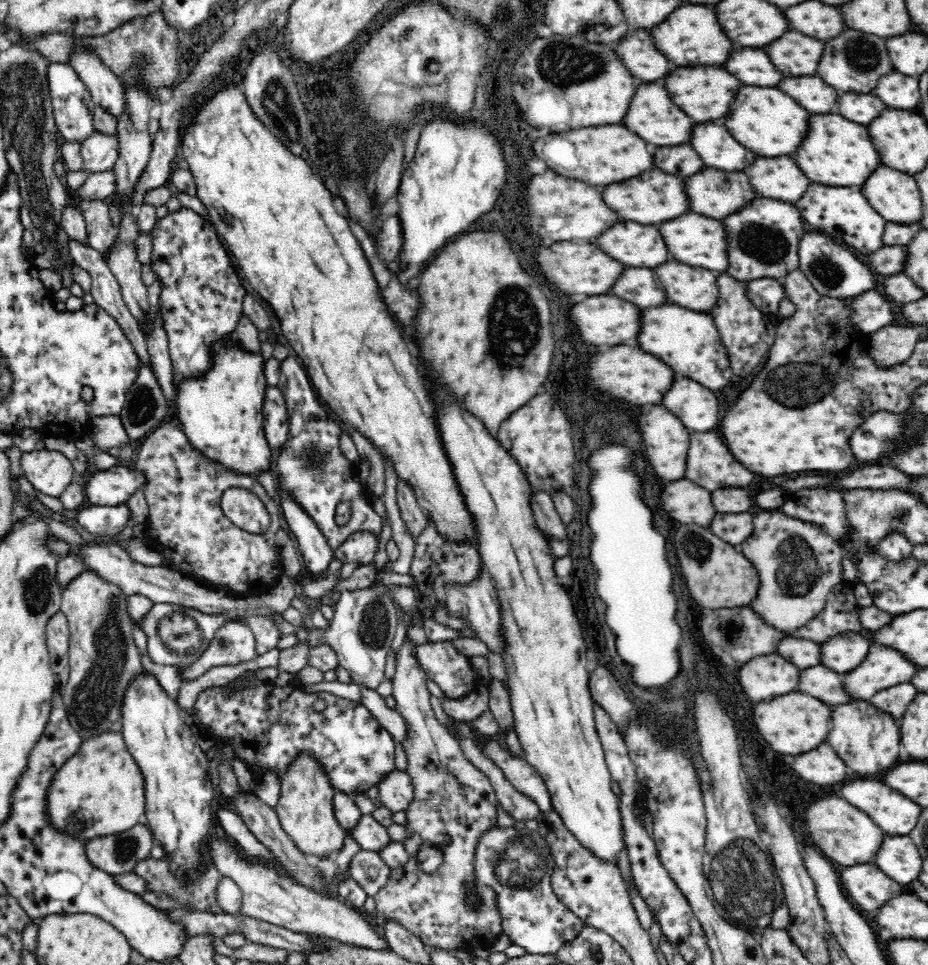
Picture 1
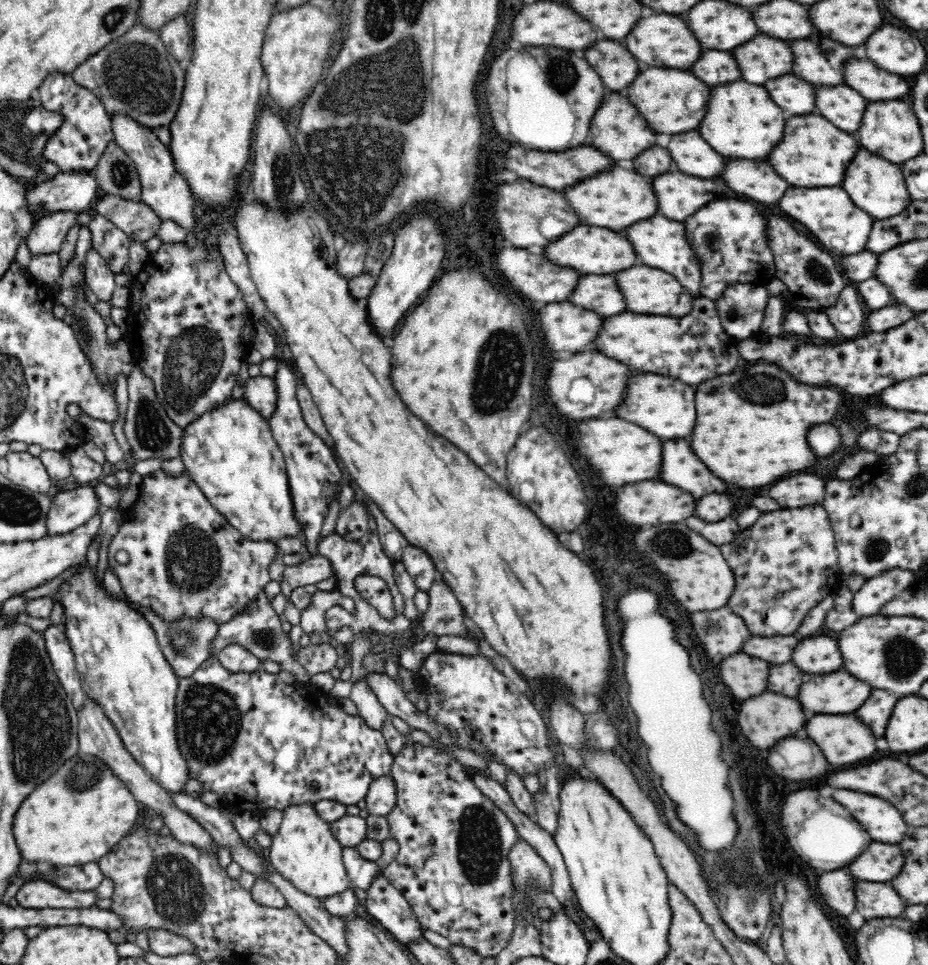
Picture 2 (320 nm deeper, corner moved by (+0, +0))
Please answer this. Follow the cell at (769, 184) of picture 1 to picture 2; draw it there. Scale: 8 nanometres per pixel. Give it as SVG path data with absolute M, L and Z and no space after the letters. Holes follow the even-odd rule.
M732 160L722 178L736 194L762 204L776 204L788 190L788 182L784 182L772 166L762 160Z

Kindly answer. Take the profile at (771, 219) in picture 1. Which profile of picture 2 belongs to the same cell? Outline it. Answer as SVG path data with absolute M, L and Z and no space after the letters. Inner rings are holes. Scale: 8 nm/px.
M714 200L692 214L686 224L686 240L690 243L701 272L701 294L716 300L729 284L765 284L774 279L774 262L766 240L767 223L752 204L738 200Z

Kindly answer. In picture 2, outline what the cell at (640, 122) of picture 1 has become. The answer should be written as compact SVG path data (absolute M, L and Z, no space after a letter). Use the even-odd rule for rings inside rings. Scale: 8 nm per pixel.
M608 94L600 102L590 124L590 144L598 148L601 154L610 156L612 160L634 160L640 152L656 144L656 134L646 126L644 118L632 108L630 100L618 94Z

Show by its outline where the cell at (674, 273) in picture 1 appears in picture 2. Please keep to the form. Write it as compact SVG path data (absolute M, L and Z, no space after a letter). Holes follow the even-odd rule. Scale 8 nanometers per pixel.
M634 266L634 268L628 268L624 272L616 272L614 278L616 278L620 292L624 292L628 312L636 312L636 314L641 315L683 317L691 311L692 297L678 283L675 276L666 274L666 272L660 272L660 270L648 268L648 266Z

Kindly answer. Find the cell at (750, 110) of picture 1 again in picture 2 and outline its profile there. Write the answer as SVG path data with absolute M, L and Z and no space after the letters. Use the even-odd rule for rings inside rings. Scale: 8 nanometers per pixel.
M738 80L712 88L708 110L698 130L704 140L722 156L762 160L782 140L784 122L786 120L782 110L770 100L768 92L762 86L752 86L748 82Z

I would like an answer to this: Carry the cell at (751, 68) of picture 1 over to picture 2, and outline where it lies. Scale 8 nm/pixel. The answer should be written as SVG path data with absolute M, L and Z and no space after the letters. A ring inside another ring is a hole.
M708 50L692 66L692 74L706 84L726 84L740 80L740 70L730 52Z

